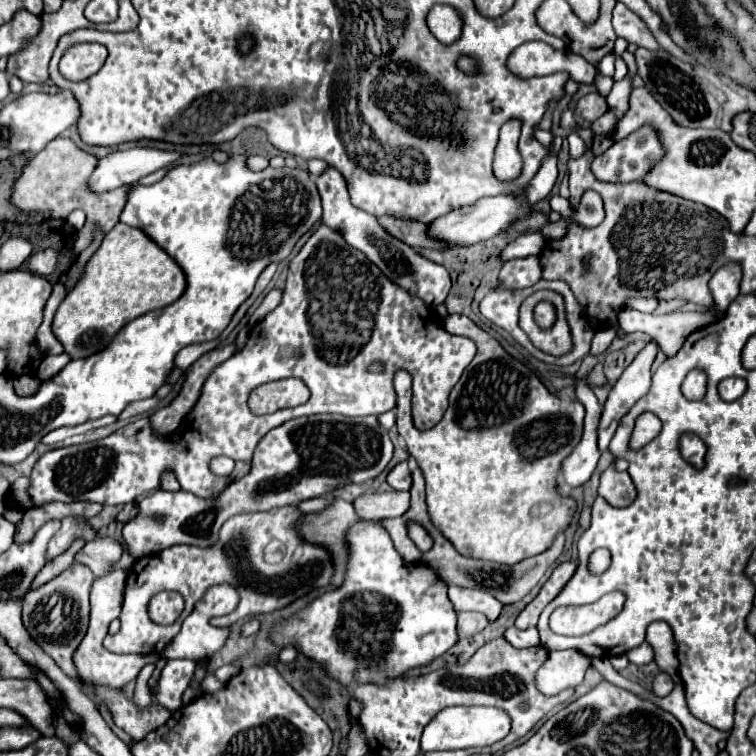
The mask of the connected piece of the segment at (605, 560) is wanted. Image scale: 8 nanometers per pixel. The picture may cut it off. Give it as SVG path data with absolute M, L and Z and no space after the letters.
M598 549L596 553L590 555L590 571L592 573L602 573L610 565L610 553L606 549Z

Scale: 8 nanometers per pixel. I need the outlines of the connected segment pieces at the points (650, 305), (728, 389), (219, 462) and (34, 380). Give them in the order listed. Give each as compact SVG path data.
M638 297L638 299L632 299L632 301L624 303L624 305L626 305L626 307L632 307L632 309L638 309L638 311L642 311L642 313L652 313L652 311L656 309L658 301L652 299L652 297Z
M724 379L718 385L718 393L724 401L734 401L746 391L746 381L744 379Z
M219 456L210 462L210 471L224 477L230 476L235 467L235 461L226 456Z
M22 375L22 377L14 377L14 389L18 395L26 397L26 395L32 395L36 393L36 389L40 387L40 379L36 375Z

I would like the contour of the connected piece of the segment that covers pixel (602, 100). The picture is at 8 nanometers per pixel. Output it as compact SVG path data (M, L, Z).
M588 93L578 101L578 113L588 121L594 123L598 117L602 117L608 111L608 103L606 97L600 97L600 93Z

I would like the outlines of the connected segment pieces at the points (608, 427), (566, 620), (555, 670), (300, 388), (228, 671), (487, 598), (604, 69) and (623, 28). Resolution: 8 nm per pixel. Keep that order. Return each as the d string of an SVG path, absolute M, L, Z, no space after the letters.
M648 341L646 347L636 355L636 359L624 369L620 379L612 385L608 399L604 403L604 411L602 411L600 427L598 427L600 451L606 451L624 413L628 413L630 407L648 393L650 375L652 375L650 367L658 351L660 351L660 345L656 345L656 341Z
M612 592L592 605L558 607L550 617L550 629L560 635L584 635L610 621L620 613L623 606L624 595Z
M574 649L552 651L536 673L536 683L544 695L556 695L566 687L580 685L582 677L578 675L578 655L574 659Z
M290 377L290 379L270 381L270 383L256 387L250 393L248 407L256 415L268 415L278 409L302 405L302 403L306 403L308 397L310 397L310 393L306 389L306 385L298 377Z
M226 665L220 667L218 671L214 671L212 675L214 675L216 679L220 679L220 681L226 685L226 681L228 681L228 679L232 679L236 673L240 673L240 669L238 669L238 667L234 667L234 665Z
M452 585L448 589L448 595L456 612L482 611L490 621L498 619L500 601L496 601L496 597L492 597L490 593L484 593L480 589L466 589L466 587Z
M609 53L608 55L604 56L603 59L598 64L598 70L602 75L612 77L615 69L615 54Z
M616 3L616 7L614 7L612 25L614 25L614 31L618 37L624 37L630 43L636 43L638 47L660 51L660 45L658 45L656 37L650 33L650 29L646 27L646 23L636 13L626 9L622 3Z

